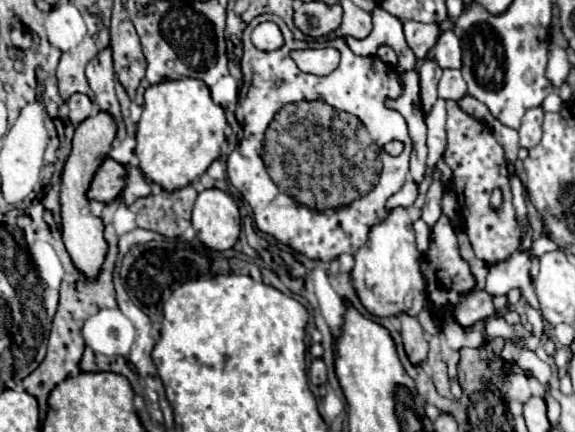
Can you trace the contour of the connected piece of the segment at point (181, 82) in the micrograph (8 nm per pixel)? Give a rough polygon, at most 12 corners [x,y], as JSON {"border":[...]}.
{"border":[[204,81],[150,85],[142,173],[166,191],[220,157],[224,109]]}

